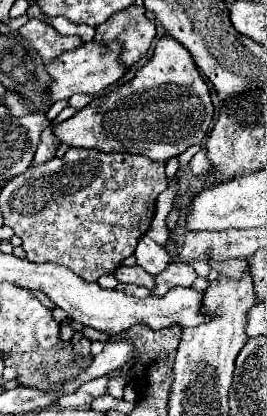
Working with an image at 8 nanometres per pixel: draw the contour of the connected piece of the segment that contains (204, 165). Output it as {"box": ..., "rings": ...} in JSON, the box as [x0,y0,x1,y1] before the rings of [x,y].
{"box":[190,147,212,175],"rings":[[[202,147],[194,157],[192,157],[192,161],[190,161],[190,169],[198,175],[198,173],[208,173],[208,171],[212,171],[212,163],[208,161],[208,157],[206,157],[206,149]]]}

